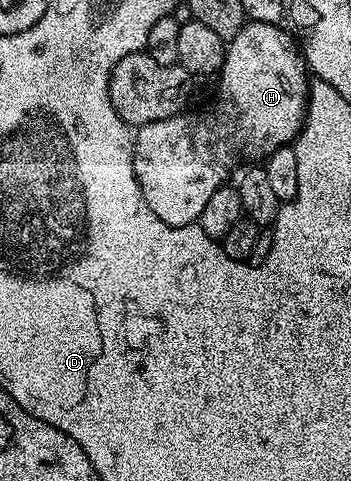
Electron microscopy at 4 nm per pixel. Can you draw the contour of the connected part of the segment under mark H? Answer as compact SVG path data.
M247 22L239 30L239 34L228 41L225 61L219 73L221 116L217 112L205 112L202 116L178 114L159 122L147 122L136 129L131 140L133 173L147 206L151 206L151 211L163 218L167 226L189 228L196 225L211 194L215 194L215 190L219 190L228 181L225 179L228 178L229 171L231 176L238 167L237 160L245 160L248 156L268 158L275 150L296 141L305 125L311 76L307 71L302 49L295 43L294 37L289 37L283 29L281 24Z

